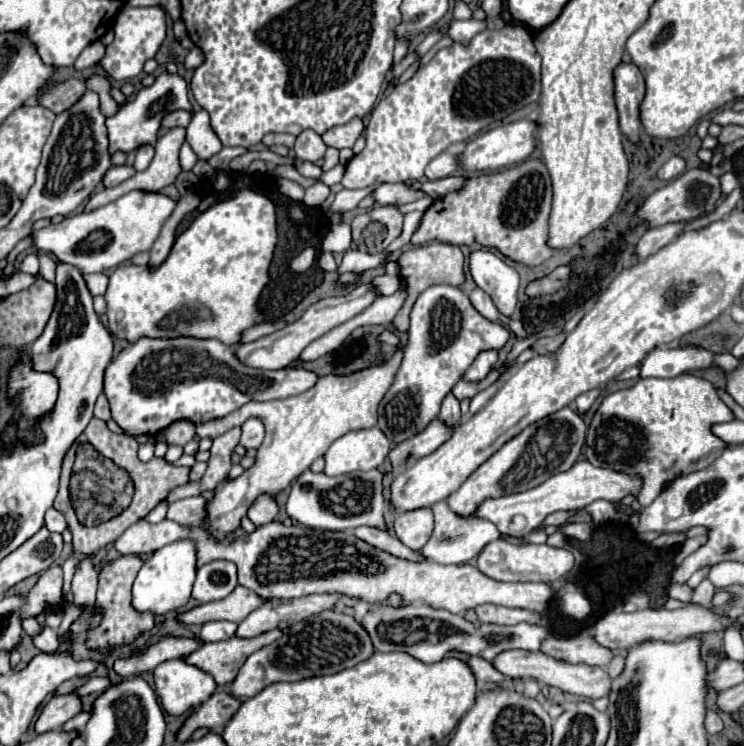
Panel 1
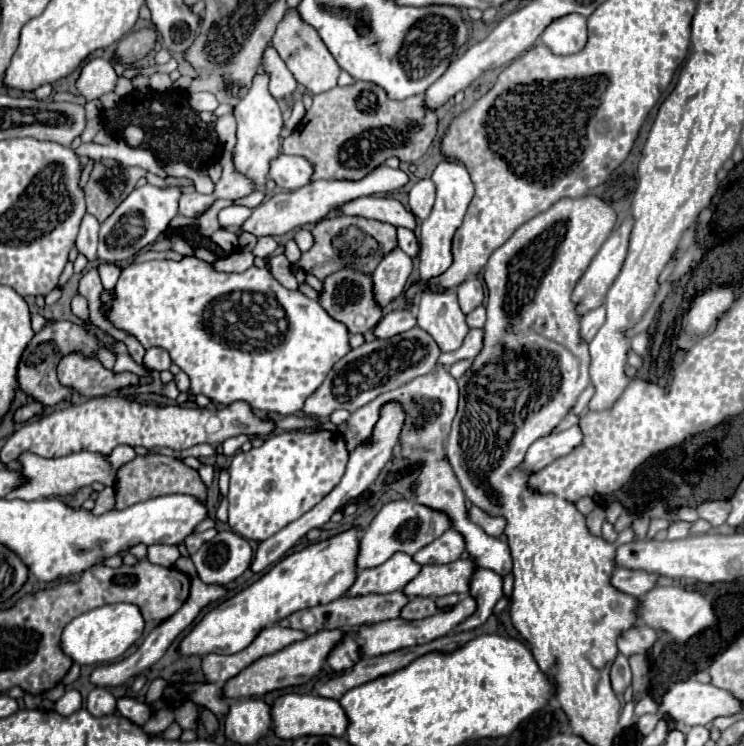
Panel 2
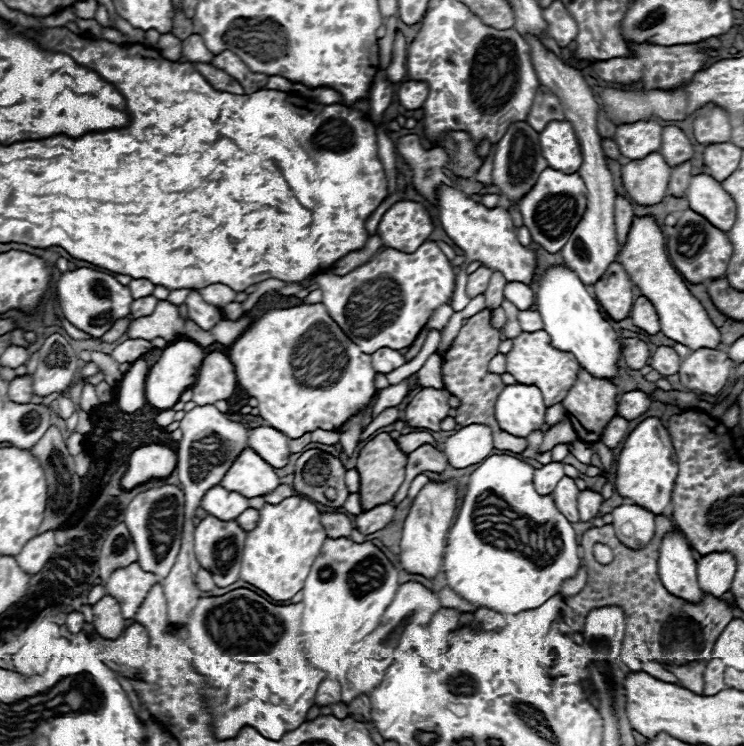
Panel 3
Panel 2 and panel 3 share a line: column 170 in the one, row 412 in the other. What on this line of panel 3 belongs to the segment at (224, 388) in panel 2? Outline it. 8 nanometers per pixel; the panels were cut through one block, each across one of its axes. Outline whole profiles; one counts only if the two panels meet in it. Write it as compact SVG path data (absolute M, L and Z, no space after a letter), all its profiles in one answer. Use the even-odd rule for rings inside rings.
M300 304L264 312L252 320L252 326L234 344L228 346L228 358L236 368L238 386L258 400L260 416L288 438L300 438L318 428L338 432L348 418L366 408L376 392L374 378L378 372L372 368L370 354L362 354L358 346L350 342L322 304Z

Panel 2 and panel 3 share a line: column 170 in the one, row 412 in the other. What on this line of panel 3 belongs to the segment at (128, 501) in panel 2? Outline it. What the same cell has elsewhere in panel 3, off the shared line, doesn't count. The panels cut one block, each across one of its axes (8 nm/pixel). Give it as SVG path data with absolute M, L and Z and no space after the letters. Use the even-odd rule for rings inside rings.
M490 310L478 312L476 316L468 318L468 322L460 328L458 336L454 338L452 346L446 350L446 354L442 356L442 380L444 380L444 388L460 398L460 408L456 410L456 422L460 426L468 426L468 424L486 424L492 428L492 436L494 436L494 448L502 450L502 452L512 452L512 454L520 454L526 450L528 442L526 438L514 438L512 434L506 434L496 418L494 418L494 404L498 394L506 388L506 384L500 380L498 374L490 374L488 372L488 362L496 356L498 352L498 344L500 344L500 332L496 328L490 326Z

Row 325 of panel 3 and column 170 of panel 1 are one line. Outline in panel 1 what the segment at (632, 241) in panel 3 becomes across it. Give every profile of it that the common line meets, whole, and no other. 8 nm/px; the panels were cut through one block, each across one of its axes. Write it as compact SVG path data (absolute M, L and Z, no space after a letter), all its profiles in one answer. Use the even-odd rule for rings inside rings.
M182 658L158 664L154 670L154 682L162 708L172 716L192 710L216 690L216 682L210 674Z

